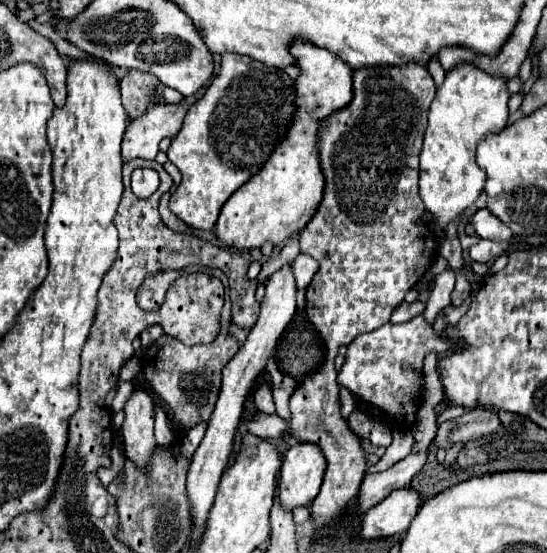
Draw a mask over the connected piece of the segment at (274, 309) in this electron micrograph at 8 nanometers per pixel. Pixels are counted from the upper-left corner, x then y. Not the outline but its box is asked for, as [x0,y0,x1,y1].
[188,264,296,536]

